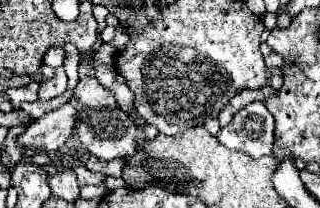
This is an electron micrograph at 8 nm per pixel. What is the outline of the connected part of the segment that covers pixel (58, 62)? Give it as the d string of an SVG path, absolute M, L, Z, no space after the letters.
M49 48L47 54L45 54L45 64L53 66L53 68L59 68L59 66L63 66L65 58L67 58L67 54L65 54L63 48Z

